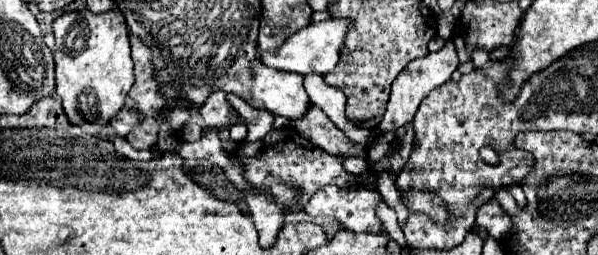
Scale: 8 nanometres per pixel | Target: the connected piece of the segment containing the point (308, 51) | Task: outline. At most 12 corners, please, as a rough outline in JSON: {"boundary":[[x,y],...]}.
{"boundary":[[349,19],[309,23],[277,51],[257,47],[279,71],[327,75]]}

